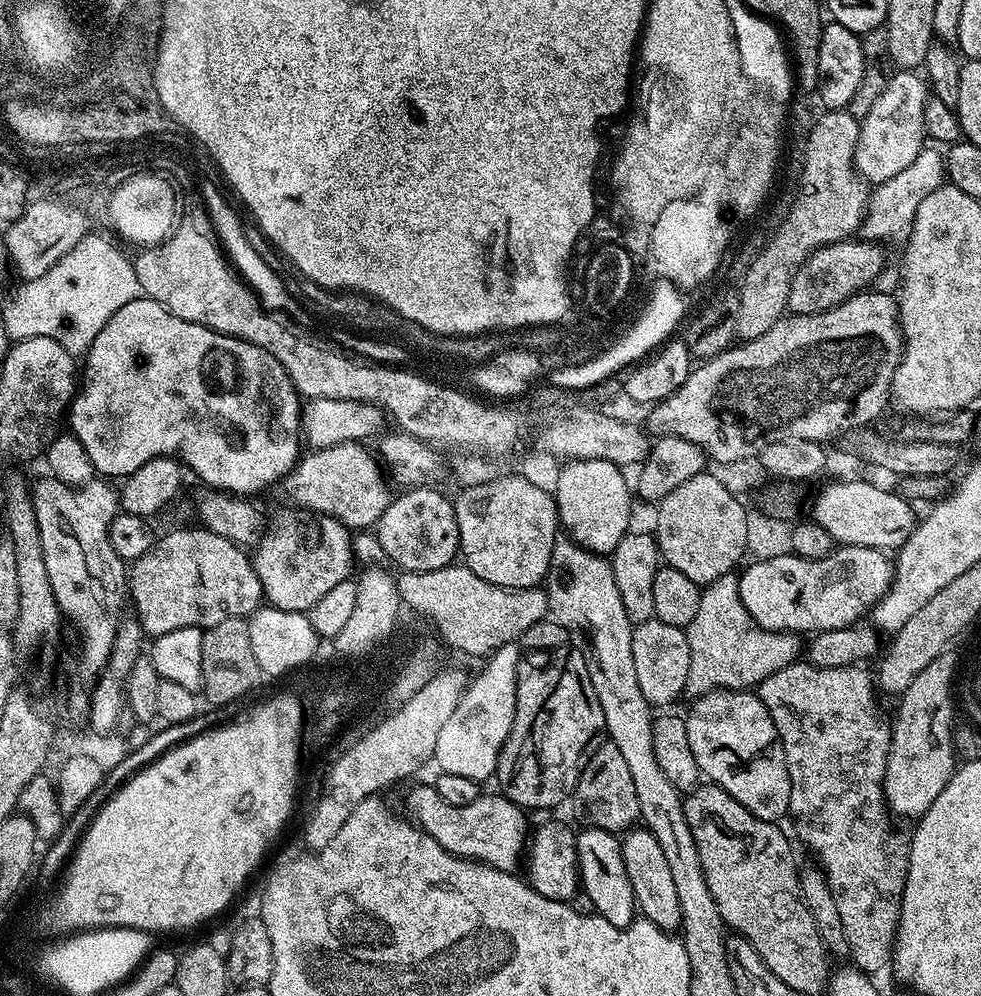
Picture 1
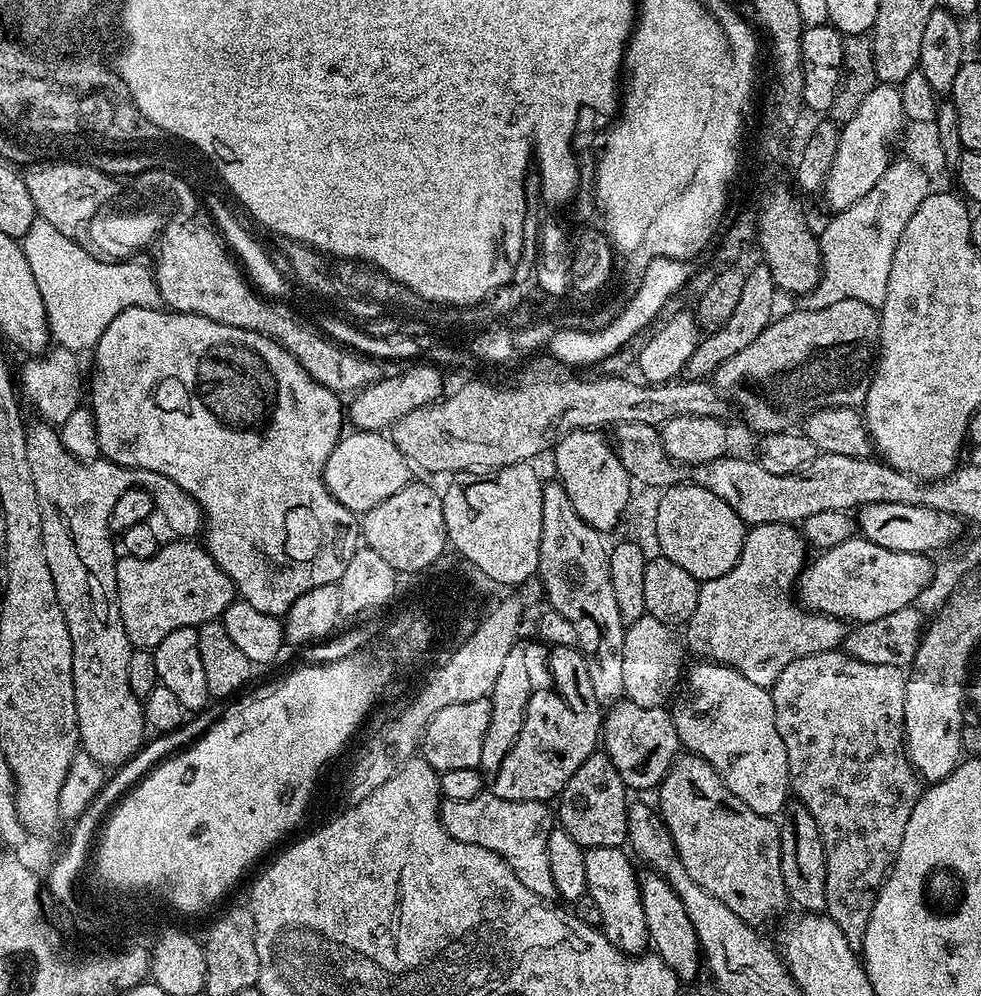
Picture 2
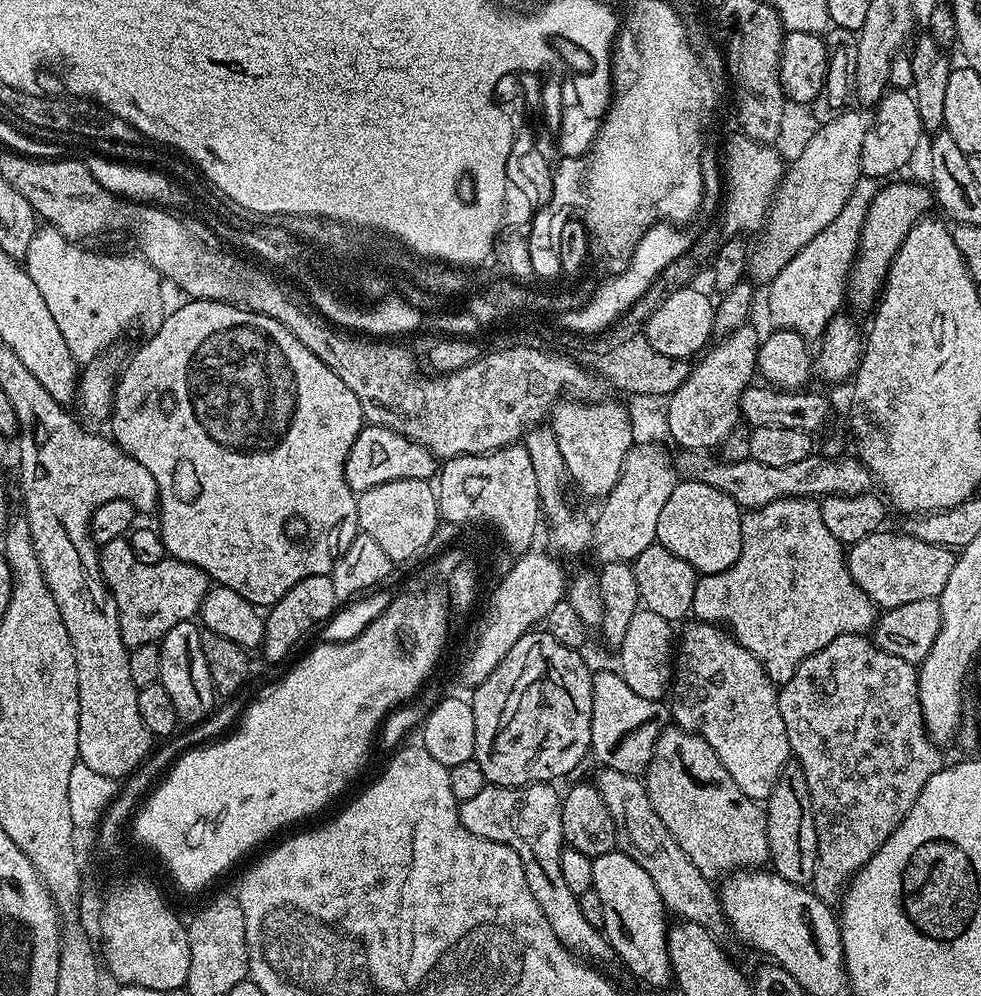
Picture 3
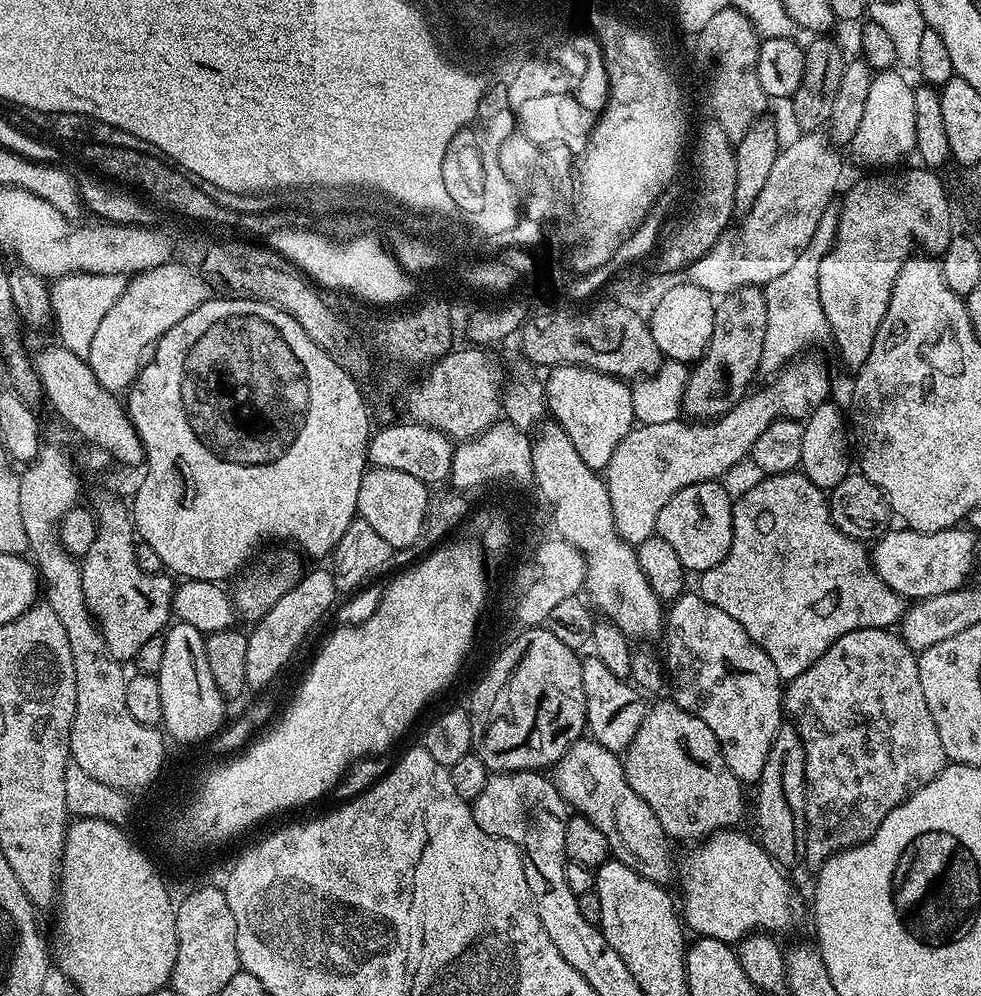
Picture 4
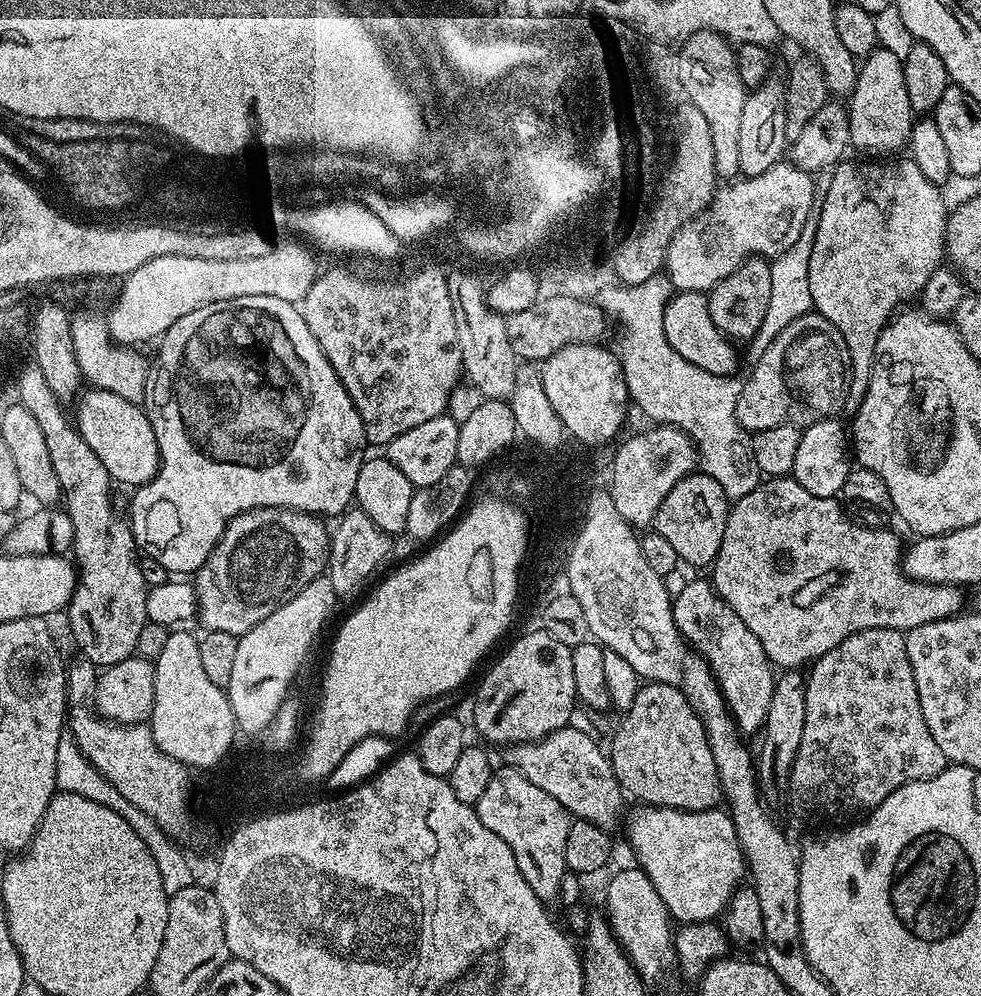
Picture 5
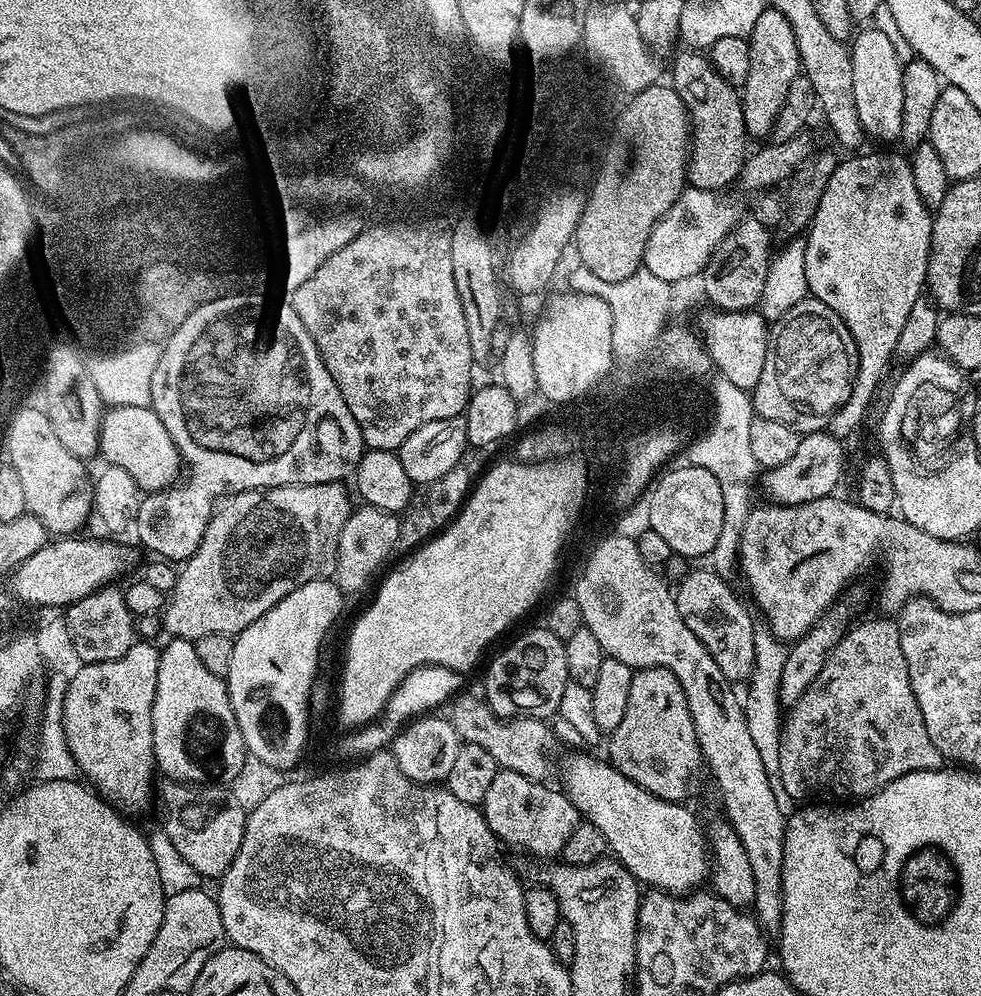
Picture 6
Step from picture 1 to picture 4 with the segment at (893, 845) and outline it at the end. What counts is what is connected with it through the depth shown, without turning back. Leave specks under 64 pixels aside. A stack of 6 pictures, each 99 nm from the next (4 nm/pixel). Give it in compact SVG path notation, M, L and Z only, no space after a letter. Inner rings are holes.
M867 628L866 630L854 630L850 634L842 634L822 658L814 661L810 667L798 678L787 681L783 689L783 711L787 719L796 725L798 734L802 738L802 746L806 750L806 822L808 830L804 838L804 852L806 860L813 866L824 863L835 852L841 852L847 848L853 848L864 844L876 833L878 826L882 826L882 818L890 814L906 798L910 798L926 782L930 782L949 763L948 755L942 750L942 738L938 738L938 726L934 726L934 718L930 715L930 706L926 706L926 694L922 694L922 681L918 679L917 653L911 652L904 640L901 640L895 631L886 628Z

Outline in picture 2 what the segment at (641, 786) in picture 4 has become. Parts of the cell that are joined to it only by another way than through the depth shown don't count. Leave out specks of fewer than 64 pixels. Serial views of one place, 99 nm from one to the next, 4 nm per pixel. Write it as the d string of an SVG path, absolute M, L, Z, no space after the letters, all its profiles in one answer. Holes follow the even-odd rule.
M681 754L676 757L675 762L672 763L666 774L666 778L658 785L659 792L660 808L658 807L658 815L664 821L664 826L669 834L672 835L672 843L676 845L676 852L680 855L682 866L686 866L686 874L690 874L690 878L694 878L694 882L698 882L698 886L702 886L702 890L714 894L714 898L718 898L718 902L726 902L726 906L730 906L730 910L734 910L734 914L738 914L738 918L742 918L742 922L746 922L751 928L757 930L763 929L763 924L770 923L784 907L789 907L788 891L782 882L782 874L780 873L782 870L781 825L773 817L754 814L754 810L750 810L750 806L746 806L746 802L742 802L742 798L738 798L738 794L730 794L726 782L722 782L720 772L714 770L714 766L710 766L710 762L691 754Z

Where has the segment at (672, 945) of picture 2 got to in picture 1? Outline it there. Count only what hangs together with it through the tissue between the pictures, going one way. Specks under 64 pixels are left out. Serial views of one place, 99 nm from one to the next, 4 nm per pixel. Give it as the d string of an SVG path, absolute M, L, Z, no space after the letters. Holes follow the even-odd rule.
M643 826L633 827L623 833L620 840L622 862L626 862L626 878L630 878L630 886L636 895L636 906L639 915L645 920L654 922L664 932L679 929L682 918L682 906L678 906L678 893L674 887L674 877L670 874L670 866L662 855L662 846L658 846L658 838Z

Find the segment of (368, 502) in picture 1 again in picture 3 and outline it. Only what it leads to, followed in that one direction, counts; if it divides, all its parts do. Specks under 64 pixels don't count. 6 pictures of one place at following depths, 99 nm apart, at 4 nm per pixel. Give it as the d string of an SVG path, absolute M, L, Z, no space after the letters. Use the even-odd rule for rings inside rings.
M368 424L354 438L354 446L350 446L350 454L344 467L344 481L359 494L374 486L382 486L382 482L394 482L402 478L431 481L438 472L438 460L426 446L406 438L381 424Z

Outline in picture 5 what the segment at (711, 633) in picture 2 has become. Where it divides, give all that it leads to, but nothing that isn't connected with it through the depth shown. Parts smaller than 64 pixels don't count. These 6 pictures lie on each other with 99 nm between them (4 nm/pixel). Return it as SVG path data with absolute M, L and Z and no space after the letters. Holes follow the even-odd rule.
M791 475L773 476L765 479L754 490L750 490L750 494L735 500L729 507L726 518L726 534L722 534L722 546L710 565L710 573L712 572L710 583L719 596L730 606L730 610L734 610L734 614L738 614L738 618L742 618L742 622L746 622L746 626L750 626L754 638L758 638L758 642L762 642L762 650L766 650L768 661L780 670L803 669L819 660L830 650L834 650L834 646L838 646L846 638L850 638L862 630L885 628L906 634L914 626L926 626L926 622L945 620L957 615L963 609L960 608L964 604L964 596L960 593L963 591L955 584L927 584L921 580L909 578L902 563L902 544L900 548L899 538L889 528L888 526L869 527L865 523L857 522L845 511L839 499L810 494L810 491L794 480Z

